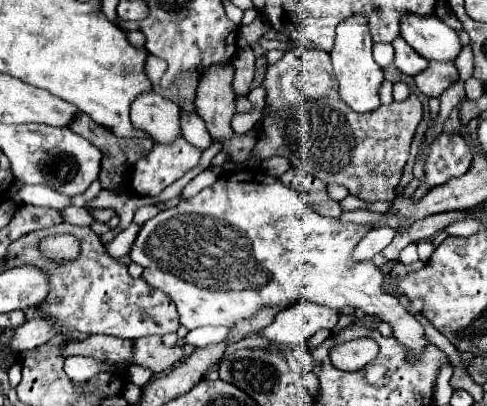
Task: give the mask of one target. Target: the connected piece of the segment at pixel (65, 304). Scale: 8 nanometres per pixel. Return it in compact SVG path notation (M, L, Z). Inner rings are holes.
M67 222L49 226L45 230L37 230L21 236L13 244L9 244L7 250L9 252L5 258L5 270L27 264L27 266L41 268L49 276L49 292L37 304L37 310L43 316L55 320L57 326L67 328L69 332L107 334L123 340L135 340L151 334L163 336L169 332L177 332L179 328L177 308L173 308L169 296L165 296L157 288L151 288L143 278L131 278L127 272L127 264L109 256L101 238L87 226L73 226ZM51 234L73 234L81 242L79 258L65 266L57 266L55 262L45 260L37 244L43 236L51 236Z

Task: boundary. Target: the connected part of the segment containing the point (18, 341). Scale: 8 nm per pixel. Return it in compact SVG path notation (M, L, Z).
M33 318L27 320L21 328L17 328L9 340L9 348L13 354L21 354L25 350L33 350L53 338L53 328L55 324L49 324L49 320Z

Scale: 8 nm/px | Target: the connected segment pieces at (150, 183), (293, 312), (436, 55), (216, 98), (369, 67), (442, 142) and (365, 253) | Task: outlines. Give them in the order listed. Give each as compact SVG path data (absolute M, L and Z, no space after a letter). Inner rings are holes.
M179 138L169 146L155 144L149 156L139 160L137 168L133 168L131 190L139 196L157 196L185 172L195 168L199 158L201 150L193 148L185 138Z
M299 300L281 310L273 324L259 334L269 338L275 346L299 346L305 344L317 330L333 330L339 320L339 310Z
M405 16L401 36L425 60L453 62L463 48L457 32L437 16Z
M231 62L211 66L203 72L197 88L195 106L205 120L213 140L231 138L231 118L235 114L235 92L231 88L235 68Z
M363 14L349 16L337 26L337 38L335 46L331 50L331 62L335 68L335 76L339 80L339 94L345 104L349 104L355 112L371 112L379 108L379 96L377 90L383 82L383 70L371 56L371 32L369 32L369 20L365 20Z
M441 132L429 150L429 156L423 166L423 178L419 180L419 188L415 196L421 198L427 190L449 182L451 178L463 176L471 168L471 152L461 134Z
M377 228L371 230L357 246L353 252L353 262L361 262L361 260L371 260L375 254L379 254L393 238L395 238L395 230L391 228Z

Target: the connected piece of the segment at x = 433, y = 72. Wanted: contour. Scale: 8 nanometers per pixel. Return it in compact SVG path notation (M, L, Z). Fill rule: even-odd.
M429 64L429 68L415 76L419 92L425 96L441 96L453 82L459 80L459 72L453 64Z

